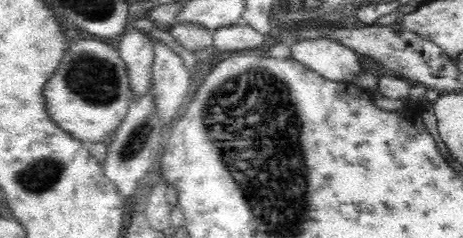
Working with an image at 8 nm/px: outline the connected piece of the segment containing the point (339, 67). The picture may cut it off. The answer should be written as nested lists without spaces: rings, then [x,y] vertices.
[[[327,38],[291,43],[290,59],[317,72],[326,80],[344,83],[347,86],[361,71],[360,56],[351,48]]]

